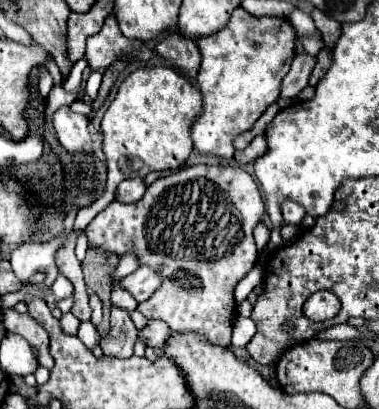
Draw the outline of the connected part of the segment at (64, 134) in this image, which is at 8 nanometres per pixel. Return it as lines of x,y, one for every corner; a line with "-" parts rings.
69,106
59,108
53,114
53,126
61,146
69,154
85,154
91,142
91,134
87,130
87,116
71,112

